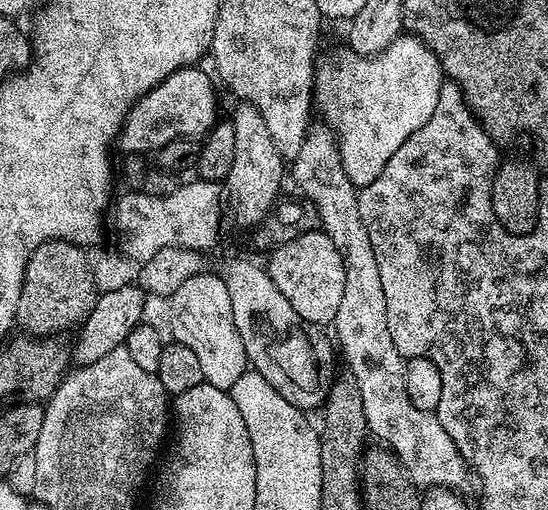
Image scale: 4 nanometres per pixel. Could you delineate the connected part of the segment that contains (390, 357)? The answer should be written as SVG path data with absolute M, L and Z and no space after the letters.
M319 124L309 128L297 157L290 161L290 177L304 192L301 193L303 200L318 207L320 229L328 234L342 255L346 287L342 287L342 303L338 303L334 341L339 352L344 352L347 372L358 383L369 434L396 454L417 489L465 491L471 485L473 488L472 469L466 459L462 459L458 447L454 447L454 439L446 435L446 427L442 427L435 412L418 411L418 407L410 403L410 395L406 391L406 357L398 351L398 347L394 347L394 339L390 339L382 275L378 275L378 259L374 259L374 247L370 247L366 223L362 223L362 215L358 212L358 189L350 183L346 167L342 167L336 134L330 125Z

